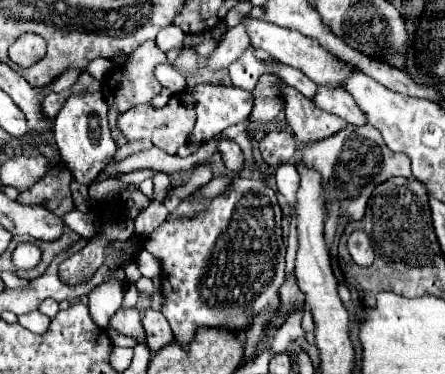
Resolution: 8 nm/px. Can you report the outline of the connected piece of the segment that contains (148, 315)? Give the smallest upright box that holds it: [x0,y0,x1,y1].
[143,309,173,355]

